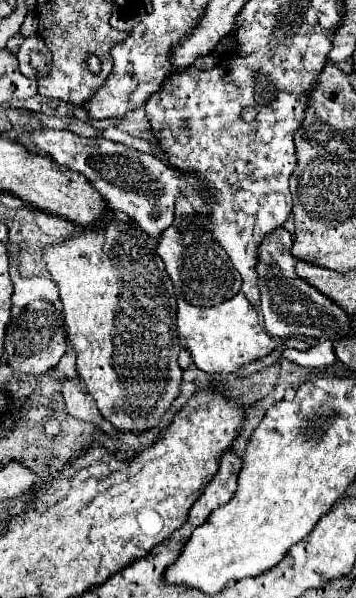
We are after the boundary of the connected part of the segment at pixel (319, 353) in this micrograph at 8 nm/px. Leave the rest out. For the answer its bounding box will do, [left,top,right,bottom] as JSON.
[283,341,337,367]

